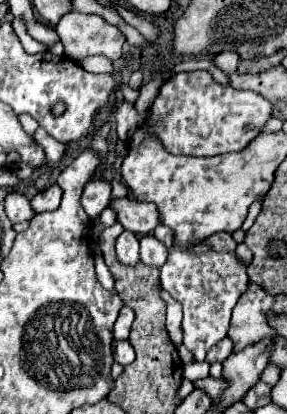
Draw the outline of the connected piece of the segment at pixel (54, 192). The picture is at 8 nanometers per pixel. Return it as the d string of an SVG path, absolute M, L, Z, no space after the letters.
M52 184L50 188L46 188L44 192L36 194L32 198L32 208L36 212L48 212L48 210L56 210L60 206L60 198L62 198L62 190L58 184Z

